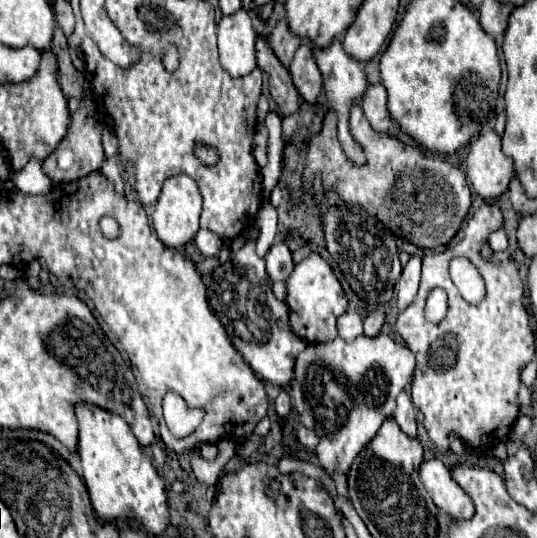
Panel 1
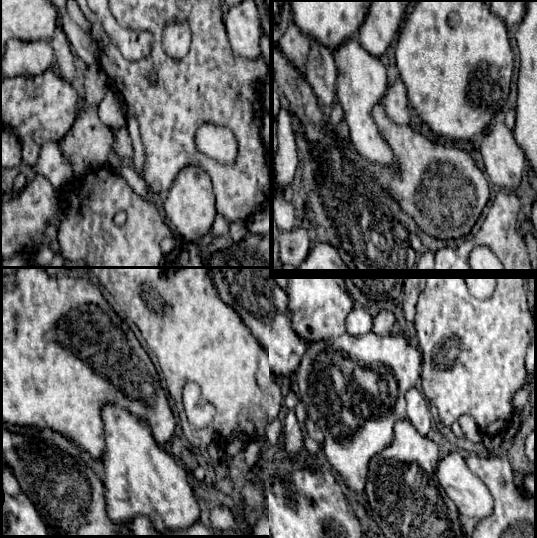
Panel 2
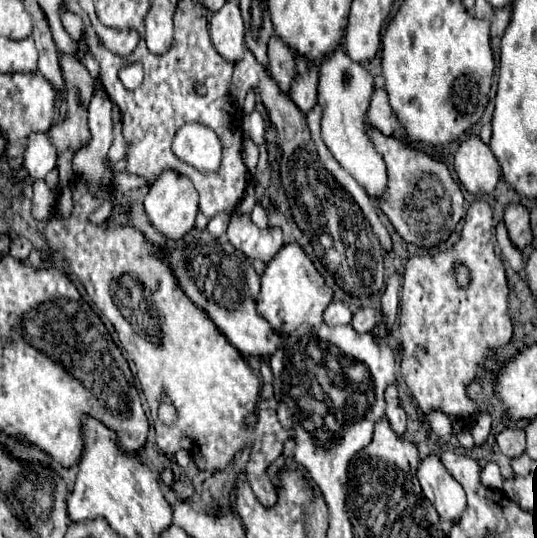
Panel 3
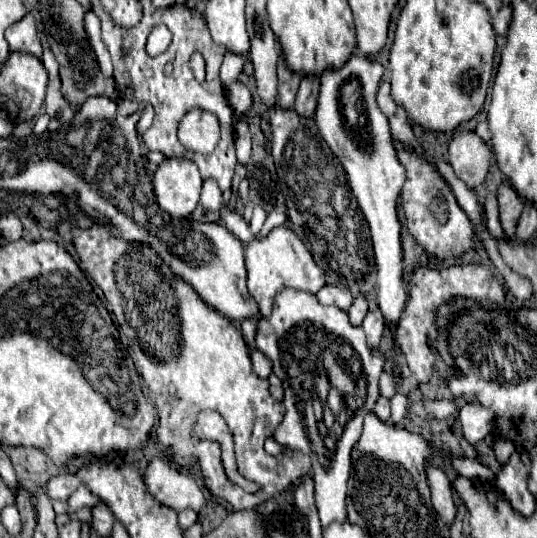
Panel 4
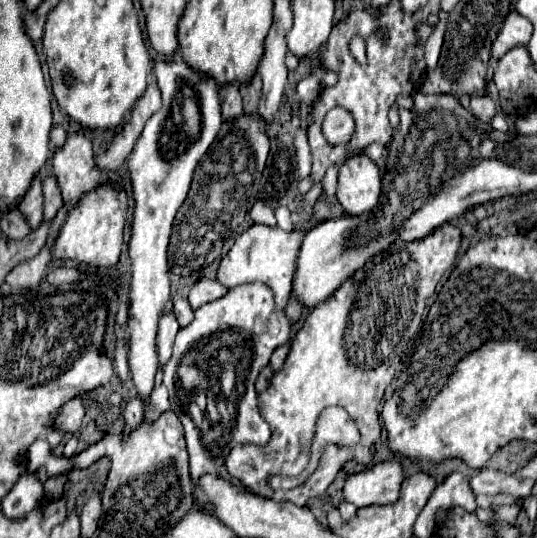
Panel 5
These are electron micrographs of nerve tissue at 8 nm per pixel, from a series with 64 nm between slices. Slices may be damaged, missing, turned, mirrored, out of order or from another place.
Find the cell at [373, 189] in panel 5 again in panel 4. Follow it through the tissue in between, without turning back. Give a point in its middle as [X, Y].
[177, 183]

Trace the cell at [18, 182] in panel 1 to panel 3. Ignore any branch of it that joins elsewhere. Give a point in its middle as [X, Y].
[40, 156]

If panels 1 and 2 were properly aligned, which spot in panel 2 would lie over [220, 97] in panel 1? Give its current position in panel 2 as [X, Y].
[232, 88]

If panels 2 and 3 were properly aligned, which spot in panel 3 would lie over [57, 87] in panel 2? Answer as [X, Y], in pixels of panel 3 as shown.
[41, 87]

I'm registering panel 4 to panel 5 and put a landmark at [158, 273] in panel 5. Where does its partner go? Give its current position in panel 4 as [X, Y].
[378, 273]

